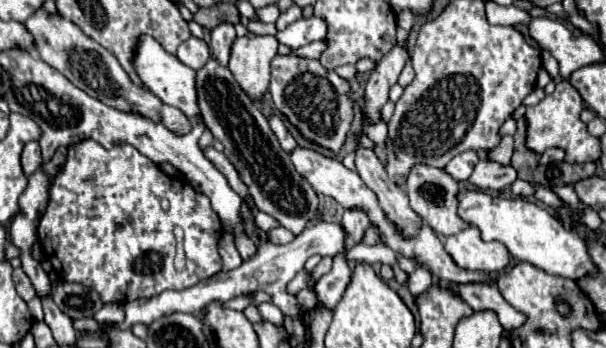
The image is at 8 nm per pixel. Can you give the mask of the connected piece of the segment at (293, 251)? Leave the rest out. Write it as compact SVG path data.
M318 222L310 228L306 228L300 236L296 236L292 242L278 246L272 242L266 242L258 248L258 252L250 258L244 260L238 268L230 270L230 272L220 272L204 282L198 282L196 286L190 286L188 290L166 290L154 298L146 298L146 300L134 300L134 302L126 302L124 304L124 312L126 318L118 324L110 324L106 322L104 326L112 326L116 330L130 330L134 324L152 324L156 318L162 318L164 314L174 314L174 312L200 312L206 304L218 300L218 302L226 302L232 300L236 296L248 294L248 292L256 292L262 290L266 294L272 296L272 304L276 304L286 316L298 316L300 312L300 304L296 300L296 296L286 292L288 282L296 276L296 272L300 272L306 264L306 260L312 254L320 254L320 256L334 256L336 252L340 252L344 248L344 230L340 224L330 224L330 222Z

